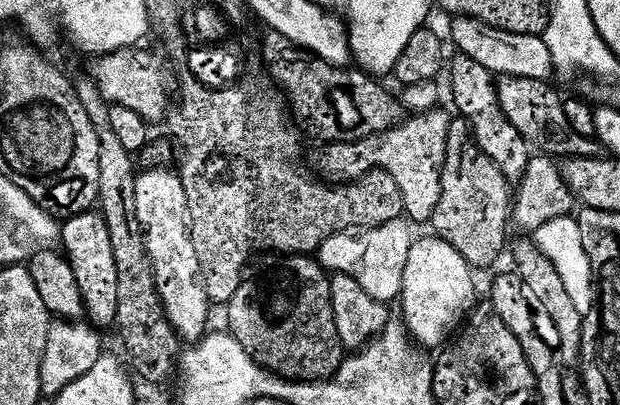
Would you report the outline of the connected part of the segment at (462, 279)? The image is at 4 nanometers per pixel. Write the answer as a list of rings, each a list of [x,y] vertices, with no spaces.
[[[434,234],[412,239],[409,258],[405,258],[403,289],[398,299],[403,300],[402,323],[412,341],[424,349],[438,349],[448,343],[449,337],[462,325],[476,303],[475,280],[465,258],[449,246],[449,242]]]

